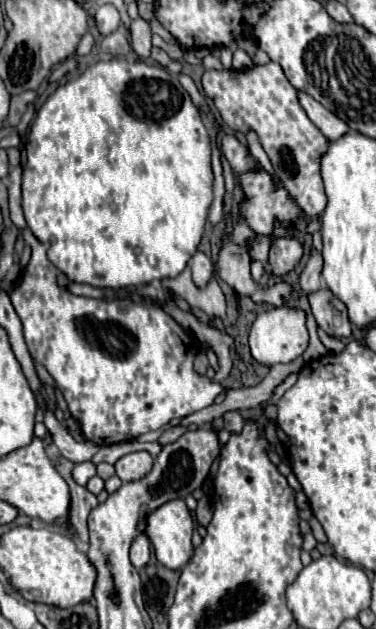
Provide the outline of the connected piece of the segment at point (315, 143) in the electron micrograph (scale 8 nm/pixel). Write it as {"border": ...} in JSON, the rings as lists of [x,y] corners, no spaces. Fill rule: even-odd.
{"border":[[[270,61],[266,65],[256,65],[250,71],[206,71],[202,85],[230,129],[242,133],[254,129],[258,133],[276,177],[290,191],[292,199],[296,199],[304,219],[322,215],[326,209],[326,193],[320,177],[320,153],[328,149],[328,139],[308,119],[298,101],[298,91],[288,83],[280,65]]]}

